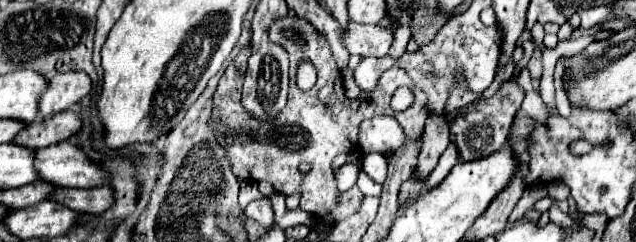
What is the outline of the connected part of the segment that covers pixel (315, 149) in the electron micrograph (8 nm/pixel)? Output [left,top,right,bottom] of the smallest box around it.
[213,17,427,225]

